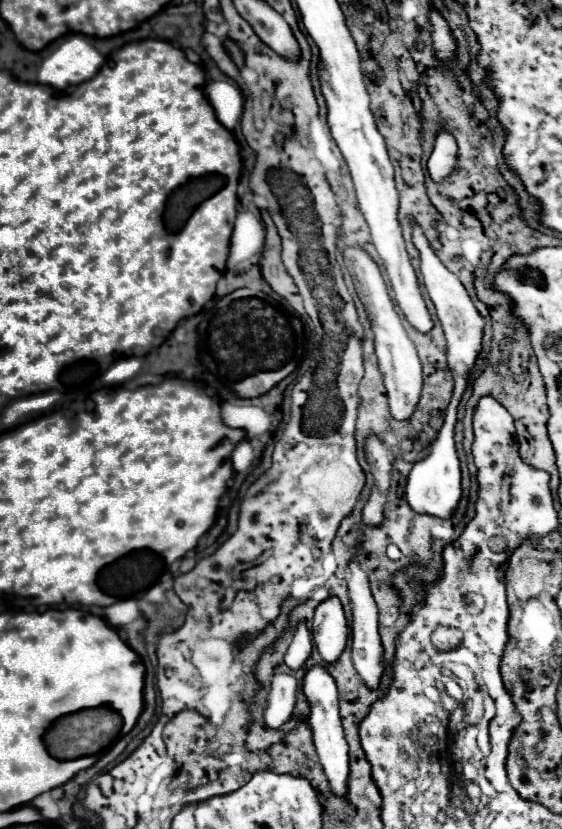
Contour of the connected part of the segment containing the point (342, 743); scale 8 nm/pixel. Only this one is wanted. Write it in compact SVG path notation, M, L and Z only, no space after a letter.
M316 665L312 667L308 673L306 673L306 679L304 679L304 693L310 701L310 717L308 717L308 723L312 727L312 733L314 733L314 745L316 745L316 751L318 751L318 757L320 757L320 763L324 767L324 773L328 777L328 783L330 783L330 789L336 797L342 797L346 799L348 795L348 775L350 775L350 767L348 767L348 743L346 743L346 737L344 737L344 729L342 729L342 721L340 721L340 715L338 715L338 693L336 693L336 683L332 679L332 675Z

